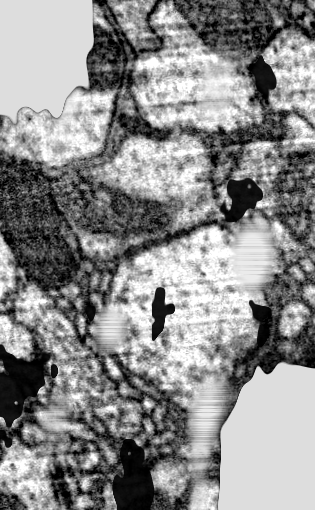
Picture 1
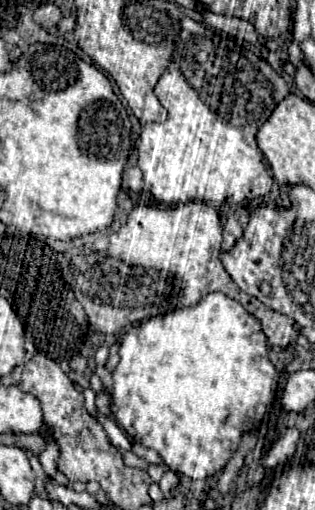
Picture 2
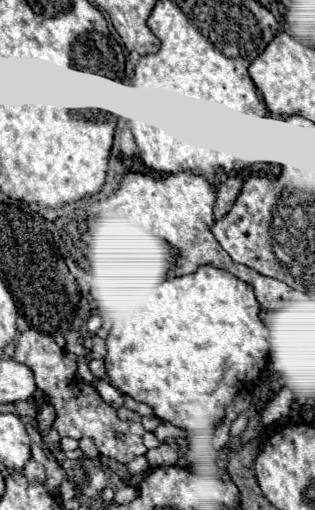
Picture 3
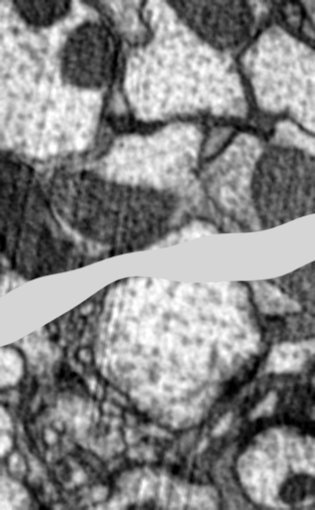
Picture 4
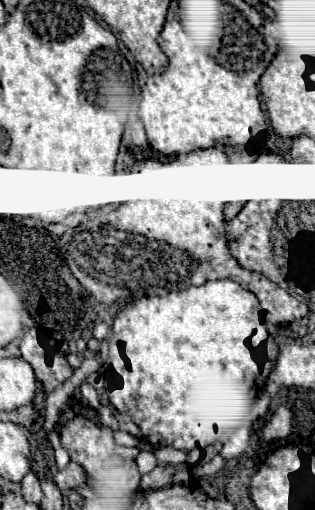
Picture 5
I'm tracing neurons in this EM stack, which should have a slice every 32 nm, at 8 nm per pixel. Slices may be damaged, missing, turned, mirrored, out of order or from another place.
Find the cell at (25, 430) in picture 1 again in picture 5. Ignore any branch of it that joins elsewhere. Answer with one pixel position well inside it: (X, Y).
(30, 487)

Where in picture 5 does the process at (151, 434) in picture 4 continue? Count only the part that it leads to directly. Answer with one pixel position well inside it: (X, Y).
(167, 456)

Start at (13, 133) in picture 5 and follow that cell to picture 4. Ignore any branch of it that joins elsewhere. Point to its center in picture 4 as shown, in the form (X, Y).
(48, 66)

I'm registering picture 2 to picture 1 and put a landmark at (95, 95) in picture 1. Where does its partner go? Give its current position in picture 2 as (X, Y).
(100, 166)

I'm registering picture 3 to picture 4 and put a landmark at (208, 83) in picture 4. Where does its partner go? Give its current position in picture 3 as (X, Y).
(222, 89)

